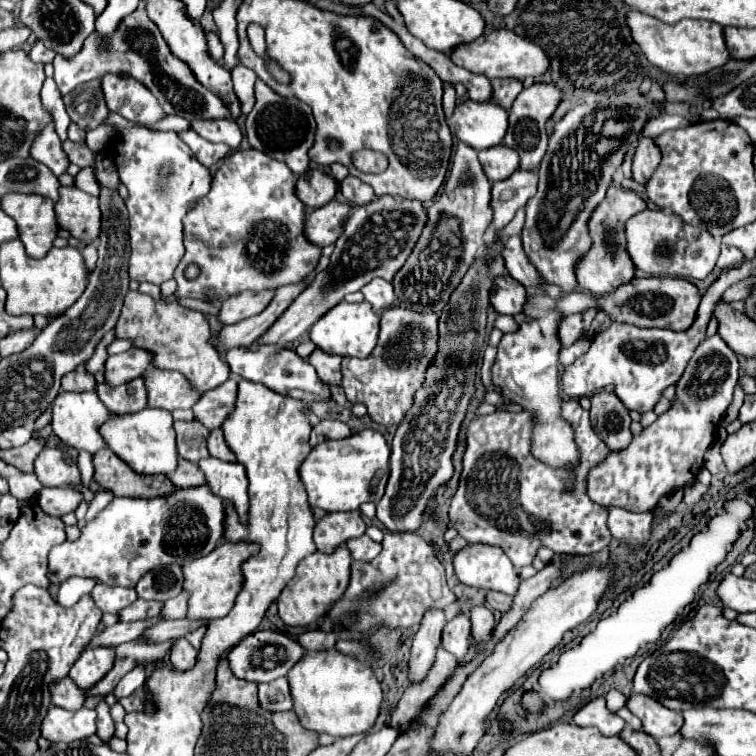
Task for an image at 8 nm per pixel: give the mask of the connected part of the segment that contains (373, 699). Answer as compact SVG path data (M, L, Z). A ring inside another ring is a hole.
M335 649L305 655L305 659L289 671L287 679L295 701L293 709L301 725L309 731L343 739L371 731L379 717L383 701L381 685L373 675L373 669L355 657L343 655Z

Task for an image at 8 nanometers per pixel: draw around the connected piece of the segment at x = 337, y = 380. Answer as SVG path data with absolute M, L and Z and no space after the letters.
M317 349L311 353L311 357L307 361L315 367L319 379L325 385L341 387L341 359L337 355L327 355L325 351Z

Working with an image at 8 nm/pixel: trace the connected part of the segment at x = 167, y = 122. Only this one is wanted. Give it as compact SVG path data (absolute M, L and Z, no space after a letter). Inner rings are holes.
M167 115L167 119L163 119L163 123L155 123L151 125L151 129L161 129L161 131L175 131L175 133L181 133L181 131L187 131L191 127L191 123L183 117L177 117L177 115Z

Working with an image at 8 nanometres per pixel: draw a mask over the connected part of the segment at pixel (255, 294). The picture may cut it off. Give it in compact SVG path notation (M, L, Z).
M243 291L239 295L231 295L221 305L219 321L223 325L229 325L229 323L239 323L247 317L259 315L259 311L263 311L263 307L267 307L267 303L273 299L273 295L275 295L275 291Z

